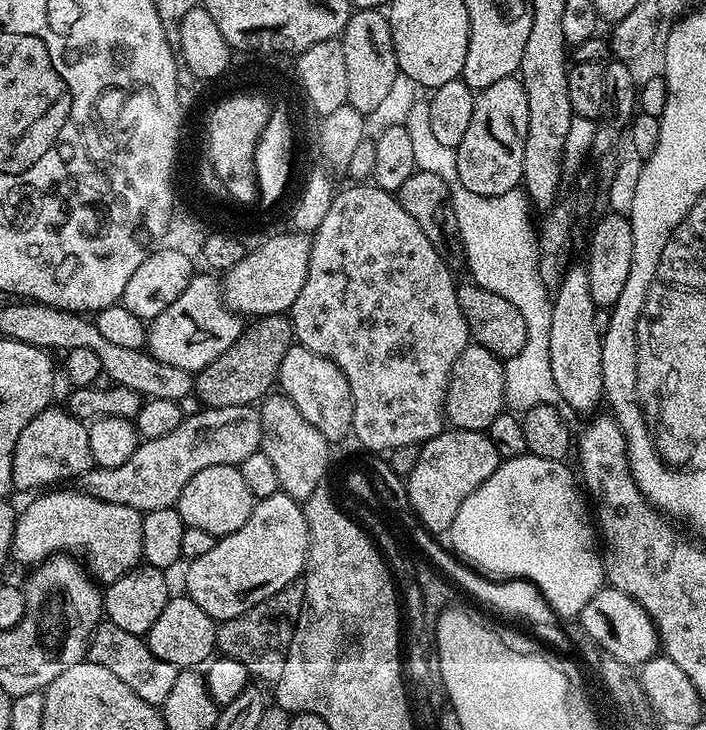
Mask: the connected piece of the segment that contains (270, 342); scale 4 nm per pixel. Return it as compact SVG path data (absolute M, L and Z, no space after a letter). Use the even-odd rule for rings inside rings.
M282 314L270 315L259 317L251 324L218 359L195 373L194 396L201 400L204 408L253 405L261 401L277 383L282 359L294 343L291 319Z

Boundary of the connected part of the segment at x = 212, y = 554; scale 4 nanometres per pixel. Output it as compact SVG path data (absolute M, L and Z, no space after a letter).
M277 491L273 496L257 499L252 505L250 518L246 518L243 526L238 526L228 536L219 537L216 545L202 558L194 558L187 565L188 573L184 576L186 594L213 620L219 622L229 620L270 598L270 594L278 594L288 584L301 579L304 565L308 563L308 523L301 501L290 498L284 492Z

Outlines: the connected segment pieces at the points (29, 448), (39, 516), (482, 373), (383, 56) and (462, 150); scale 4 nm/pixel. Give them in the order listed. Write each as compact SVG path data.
M50 406L46 410L42 410L34 418L30 418L30 422L22 430L22 434L18 434L18 442L14 446L14 458L12 459L12 488L40 488L36 490L44 490L49 486L56 486L59 480L72 480L75 481L82 473L89 472L94 466L92 462L92 455L90 454L90 438L88 437L88 424L83 420L78 420L71 416L63 407L56 408L57 406Z
M60 490L45 491L24 509L19 509L13 528L13 561L35 566L57 554L78 554L76 552L88 552L92 548L91 571L100 582L116 580L141 563L144 517L138 510L130 506L97 503L92 512L94 501L90 494L79 490L56 491Z
M470 342L458 362L454 362L448 393L444 399L444 415L447 423L454 428L482 432L488 429L490 422L505 411L504 402L504 360L494 355L486 346Z
M379 8L355 9L348 17L340 45L342 54L346 54L347 103L365 114L378 111L387 102L396 84L396 76L401 75L387 15Z
M507 76L502 82L494 82L494 86L479 89L474 115L470 118L470 130L466 130L465 137L454 150L460 185L470 190L470 194L479 196L498 196L521 187L526 122L530 122L530 110L526 107L523 80Z

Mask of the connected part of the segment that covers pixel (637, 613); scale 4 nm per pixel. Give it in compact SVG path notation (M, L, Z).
M605 586L601 588L590 602L580 612L578 624L584 630L587 639L593 644L601 644L603 651L607 655L617 659L625 665L639 666L645 664L651 656L657 655L660 648L660 638L656 634L656 627L652 624L652 619L622 590Z

